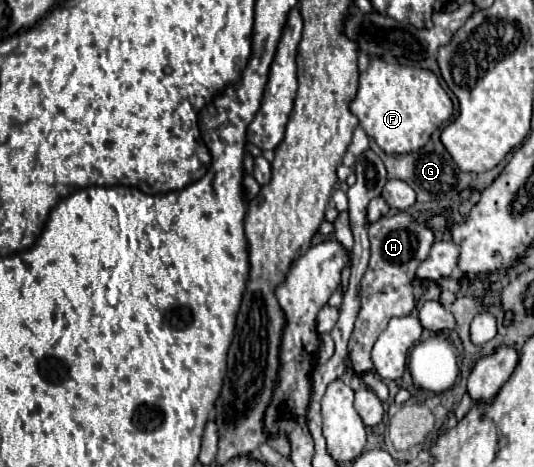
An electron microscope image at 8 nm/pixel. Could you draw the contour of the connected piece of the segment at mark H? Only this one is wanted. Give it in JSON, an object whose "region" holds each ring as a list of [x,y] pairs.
{"region":[[[397,213],[393,217],[381,217],[375,223],[371,223],[369,241],[371,241],[369,269],[365,271],[359,283],[361,309],[357,313],[355,329],[349,339],[349,359],[357,375],[373,371],[371,349],[373,343],[377,341],[377,335],[387,327],[387,321],[393,317],[409,315],[415,309],[415,295],[411,281],[415,279],[415,271],[421,265],[421,261],[425,261],[435,237],[425,223],[419,223],[417,219],[405,213]]]}

